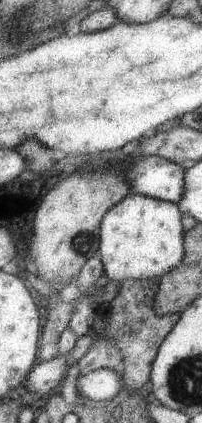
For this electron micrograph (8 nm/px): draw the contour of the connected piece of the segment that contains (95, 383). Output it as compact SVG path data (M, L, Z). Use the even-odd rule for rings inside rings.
M107 368L81 374L76 379L77 391L92 400L110 400L123 389L123 385L121 385L122 374Z

